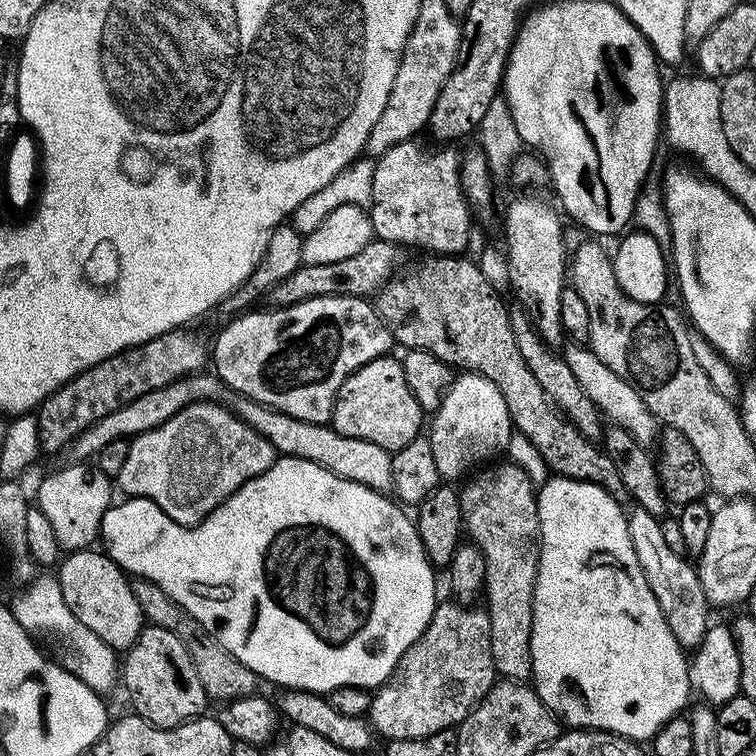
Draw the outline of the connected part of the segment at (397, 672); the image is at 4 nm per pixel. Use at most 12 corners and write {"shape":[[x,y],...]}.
{"shape":[[437,607],[371,685],[379,741],[459,725],[493,674],[479,619]]}

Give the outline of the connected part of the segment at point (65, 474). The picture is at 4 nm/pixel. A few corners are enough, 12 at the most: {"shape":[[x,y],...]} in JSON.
{"shape":[[88,462],[36,488],[65,553],[97,543],[114,484]]}

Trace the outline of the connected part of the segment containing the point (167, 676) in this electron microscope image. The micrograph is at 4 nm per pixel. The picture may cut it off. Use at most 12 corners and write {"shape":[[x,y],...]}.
{"shape":[[145,626],[122,656],[131,711],[155,728],[209,715],[186,646]]}

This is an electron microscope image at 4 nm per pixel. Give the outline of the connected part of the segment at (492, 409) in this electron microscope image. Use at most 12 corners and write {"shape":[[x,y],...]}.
{"shape":[[464,370],[426,432],[448,482],[514,437],[490,378]]}

